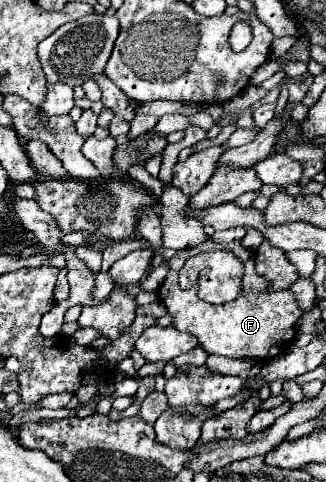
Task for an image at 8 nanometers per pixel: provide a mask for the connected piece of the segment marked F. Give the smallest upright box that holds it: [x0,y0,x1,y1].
[159,241,301,359]

